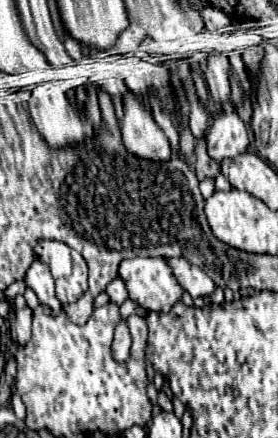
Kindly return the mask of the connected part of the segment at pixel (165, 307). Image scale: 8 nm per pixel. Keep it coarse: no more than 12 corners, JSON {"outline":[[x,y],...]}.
{"outline":[[163,257],[123,259],[129,299],[167,313],[185,293]]}

